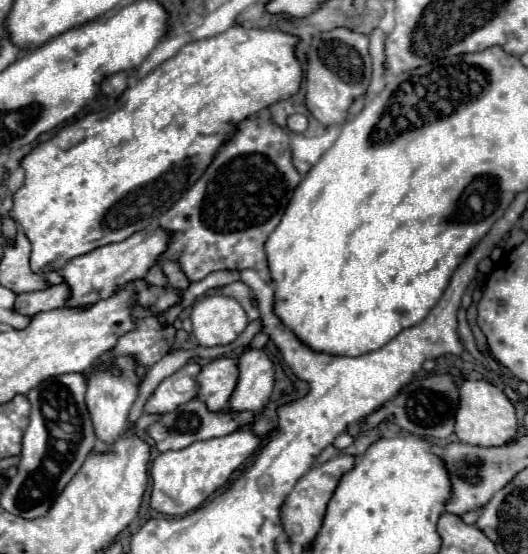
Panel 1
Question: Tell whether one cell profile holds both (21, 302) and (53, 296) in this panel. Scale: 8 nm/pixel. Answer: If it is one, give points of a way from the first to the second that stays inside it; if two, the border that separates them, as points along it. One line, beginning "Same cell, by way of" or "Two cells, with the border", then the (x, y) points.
Same cell, by way of (32, 297)

